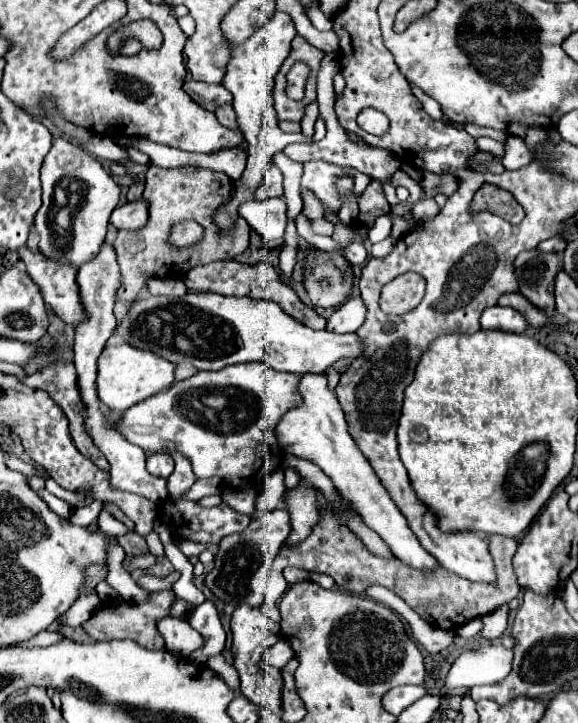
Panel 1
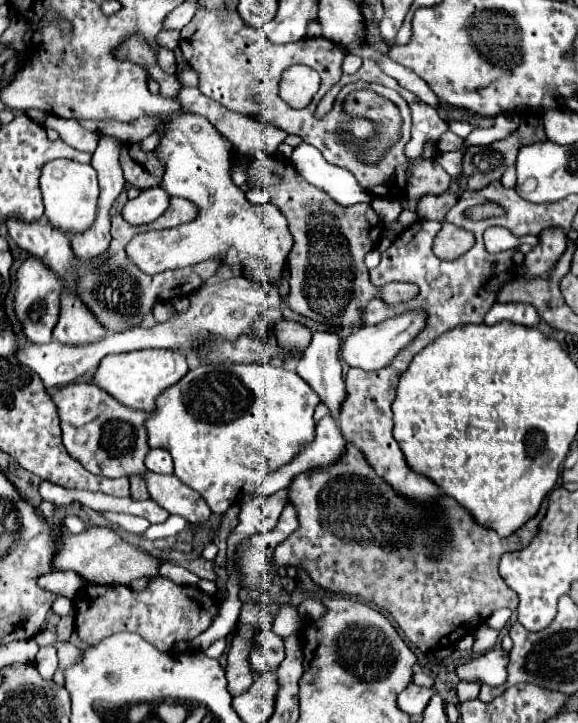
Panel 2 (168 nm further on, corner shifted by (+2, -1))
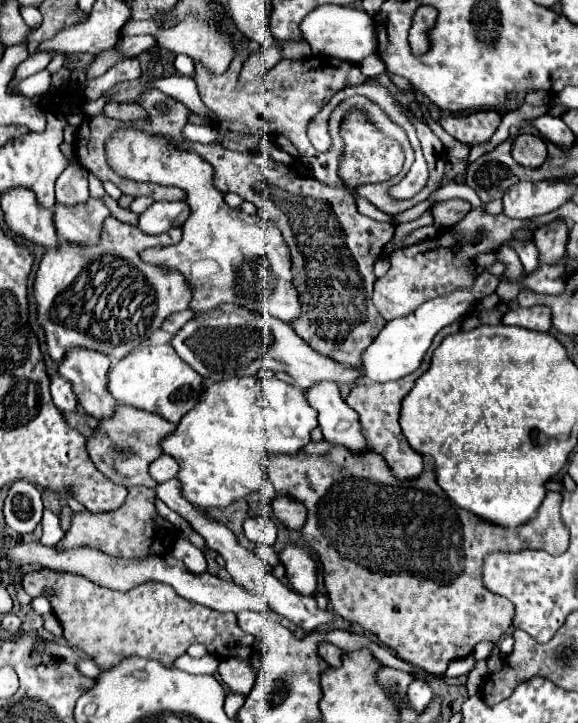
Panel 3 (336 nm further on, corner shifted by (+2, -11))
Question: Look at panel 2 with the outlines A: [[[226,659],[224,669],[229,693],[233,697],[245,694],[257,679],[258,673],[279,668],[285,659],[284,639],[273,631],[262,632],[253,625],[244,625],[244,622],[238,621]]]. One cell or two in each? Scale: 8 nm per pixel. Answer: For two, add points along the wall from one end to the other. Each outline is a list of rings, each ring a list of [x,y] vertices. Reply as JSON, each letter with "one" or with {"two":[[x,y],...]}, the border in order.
{"A":{"two":[[259,631],[255,635],[251,651],[247,657],[250,667],[257,673]]}}

